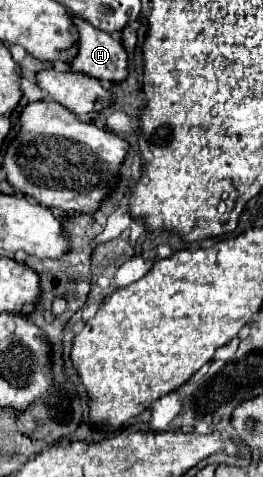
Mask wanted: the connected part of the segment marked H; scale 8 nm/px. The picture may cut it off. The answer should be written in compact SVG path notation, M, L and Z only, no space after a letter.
M75 18L75 26L79 30L79 54L71 62L71 68L101 82L125 82L129 76L129 64L121 40L93 28L81 18Z

